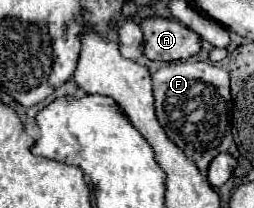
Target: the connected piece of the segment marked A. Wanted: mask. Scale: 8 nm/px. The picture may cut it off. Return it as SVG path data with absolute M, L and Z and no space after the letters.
M151 17L141 23L145 57L153 61L181 61L201 51L201 37L177 19Z

